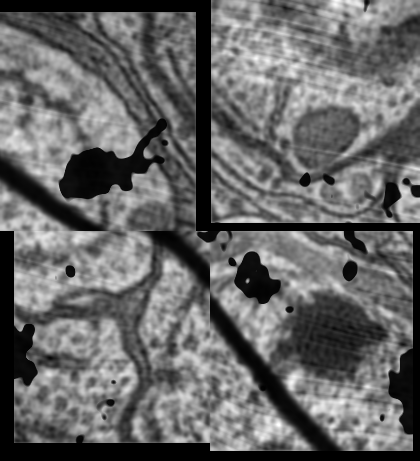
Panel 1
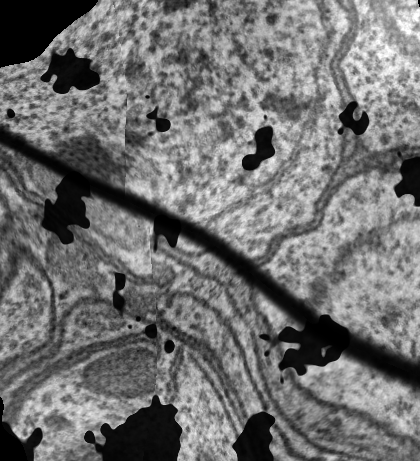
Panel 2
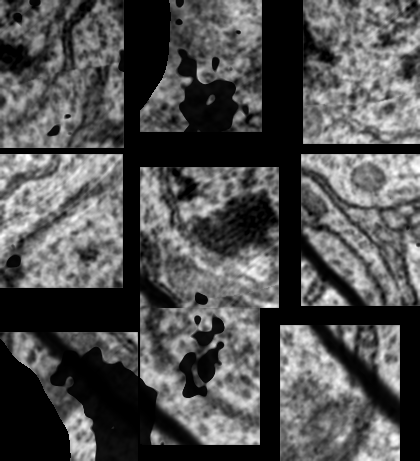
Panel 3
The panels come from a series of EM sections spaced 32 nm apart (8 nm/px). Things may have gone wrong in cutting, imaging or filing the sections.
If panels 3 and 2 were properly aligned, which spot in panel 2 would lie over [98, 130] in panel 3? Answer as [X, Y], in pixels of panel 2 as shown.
[359, 165]

